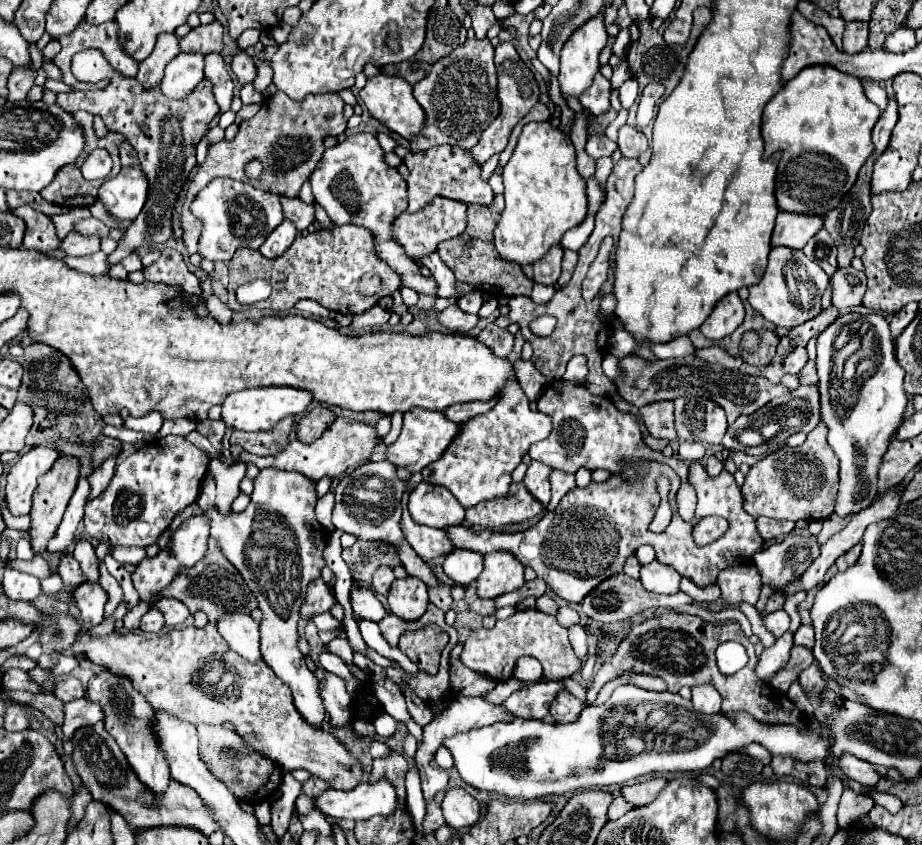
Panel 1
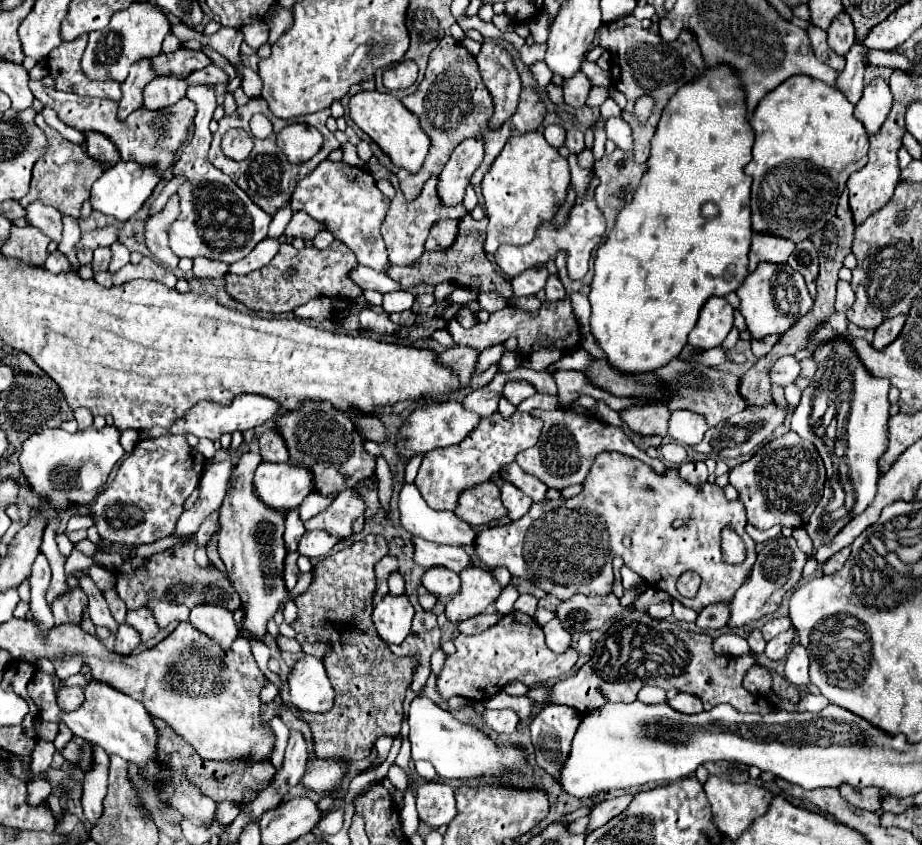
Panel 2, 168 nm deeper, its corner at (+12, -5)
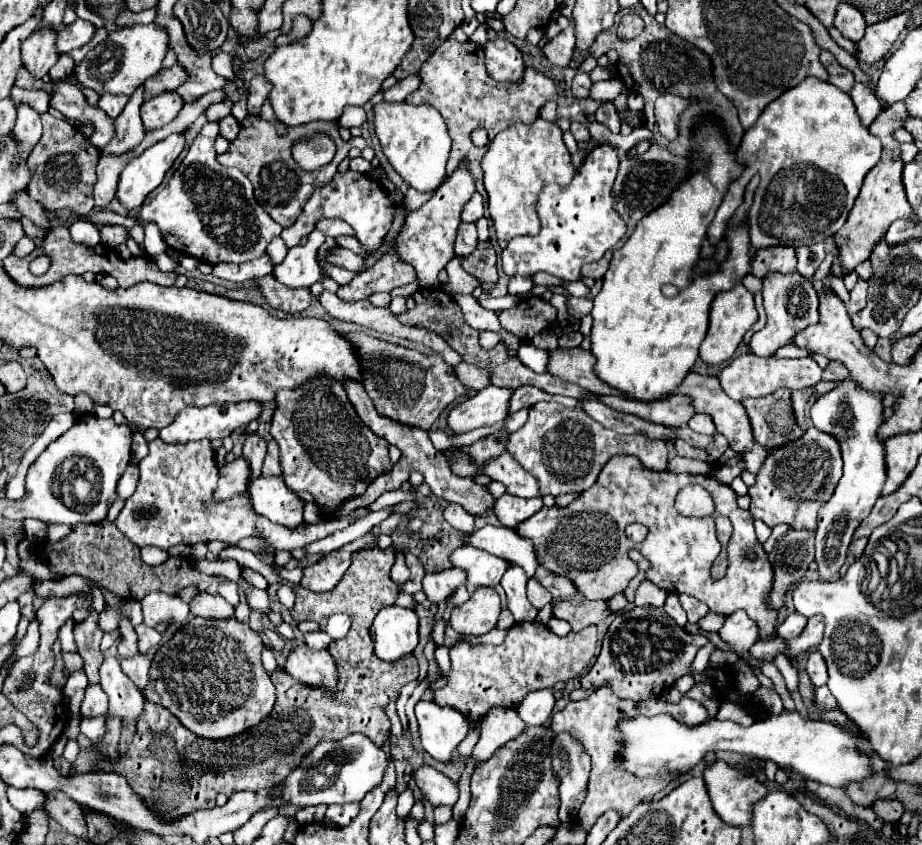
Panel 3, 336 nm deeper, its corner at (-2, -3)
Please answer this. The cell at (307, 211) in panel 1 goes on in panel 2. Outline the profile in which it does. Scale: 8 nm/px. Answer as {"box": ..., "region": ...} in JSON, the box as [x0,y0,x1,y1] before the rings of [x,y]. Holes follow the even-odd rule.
{"box":[285,211,325,241],"region":[[[299,211],[299,213],[293,213],[293,217],[285,229],[285,235],[287,237],[301,237],[303,241],[311,241],[323,229],[325,229],[323,223],[317,223],[315,219],[311,219],[303,211]]]}

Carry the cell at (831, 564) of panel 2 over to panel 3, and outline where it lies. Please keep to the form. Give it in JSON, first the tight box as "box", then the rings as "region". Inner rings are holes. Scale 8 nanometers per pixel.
{"box":[839,539,867,573],"region":[[[855,539],[855,541],[851,541],[849,551],[847,551],[847,561],[843,563],[843,567],[841,567],[841,571],[839,571],[839,573],[847,571],[847,567],[849,567],[853,561],[857,561],[857,559],[863,555],[865,545],[867,545],[867,539]]]}

